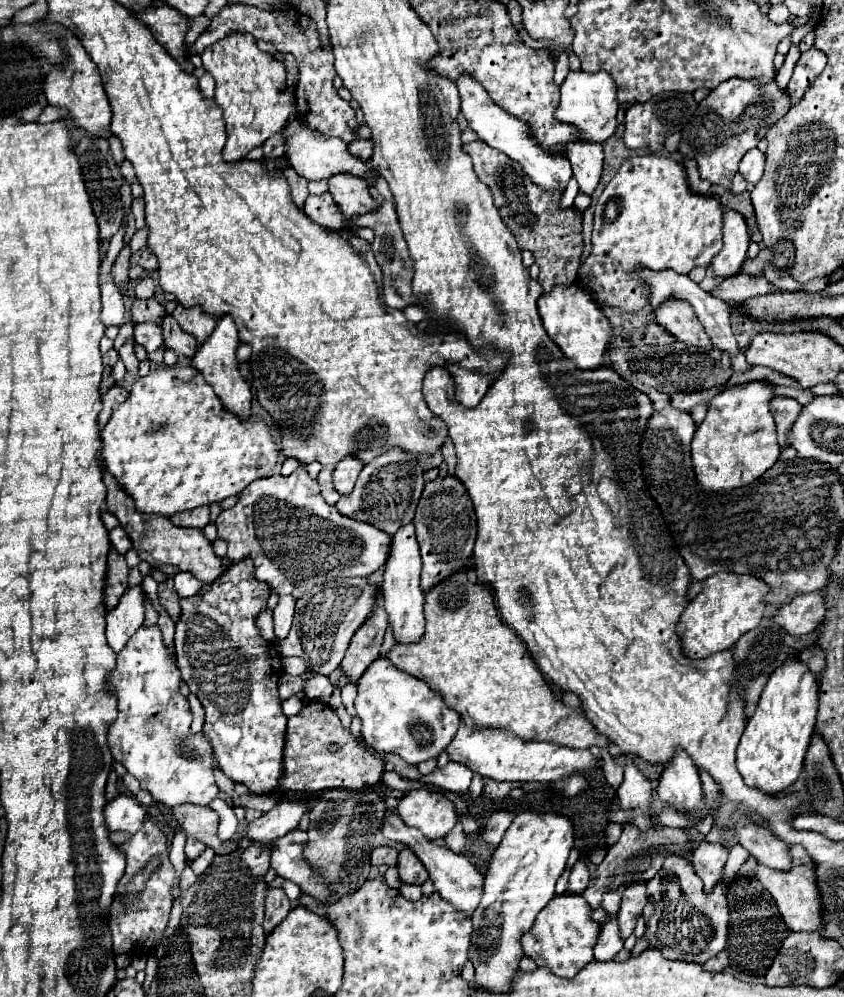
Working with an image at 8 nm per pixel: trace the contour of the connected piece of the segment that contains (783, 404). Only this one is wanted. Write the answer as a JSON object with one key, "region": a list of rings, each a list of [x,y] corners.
{"region":[[[774,396],[770,400],[770,412],[776,420],[776,430],[778,430],[778,438],[780,438],[780,446],[784,448],[786,446],[786,430],[792,426],[794,418],[798,416],[800,412],[800,404],[794,400],[794,398],[786,398],[786,396]]]}

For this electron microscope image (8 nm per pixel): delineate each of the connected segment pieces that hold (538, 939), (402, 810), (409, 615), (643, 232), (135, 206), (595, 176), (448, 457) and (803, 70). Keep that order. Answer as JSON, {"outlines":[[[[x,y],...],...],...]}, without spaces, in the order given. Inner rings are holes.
{"outlines":[[[[556,894],[546,910],[536,916],[534,926],[522,934],[520,942],[524,954],[560,978],[574,978],[584,964],[594,960],[592,950],[600,938],[600,922],[592,920],[592,912],[582,894]]],[[[424,788],[410,790],[398,804],[398,816],[406,826],[418,828],[428,840],[444,838],[458,822],[452,800]]],[[[404,524],[392,534],[388,558],[384,564],[382,592],[386,600],[386,612],[390,616],[390,626],[394,630],[396,642],[416,642],[424,634],[424,592],[420,588],[420,550],[414,536],[414,526]]],[[[634,156],[628,158],[616,176],[608,182],[604,192],[600,194],[594,210],[594,232],[592,232],[592,254],[580,266],[580,286],[588,290],[596,302],[604,302],[608,306],[618,306],[624,312],[634,312],[644,308],[648,302],[646,290],[642,290],[638,278],[634,278],[632,270],[636,266],[664,270],[672,268],[678,274],[688,274],[694,266],[710,266],[712,258],[722,250],[722,216],[724,206],[720,196],[704,196],[694,194],[686,180],[686,170],[680,162],[666,156]],[[608,202],[614,202],[618,208],[616,220],[608,222],[604,218],[604,208]]],[[[140,196],[138,200],[132,200],[132,214],[136,220],[136,230],[140,230],[146,222],[144,222],[144,198]]],[[[570,144],[566,146],[568,160],[572,164],[574,178],[578,182],[578,188],[582,194],[592,194],[598,186],[600,174],[602,174],[602,144]]],[[[447,437],[443,448],[442,448],[442,455],[444,461],[448,464],[448,474],[451,476],[455,476],[454,470],[456,468],[456,453],[454,450],[453,443],[450,439],[450,437]]],[[[810,48],[810,50],[802,52],[800,60],[796,62],[794,74],[788,82],[788,92],[790,92],[792,104],[796,104],[804,96],[804,92],[820,76],[824,66],[826,66],[826,54],[822,54],[820,50]]]]}

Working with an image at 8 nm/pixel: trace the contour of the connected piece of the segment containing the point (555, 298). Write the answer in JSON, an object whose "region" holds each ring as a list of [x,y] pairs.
{"region":[[[560,286],[548,294],[542,294],[538,300],[538,310],[544,322],[548,336],[564,352],[564,356],[580,370],[596,370],[602,366],[604,356],[612,346],[612,324],[600,310],[600,306],[578,286]]]}

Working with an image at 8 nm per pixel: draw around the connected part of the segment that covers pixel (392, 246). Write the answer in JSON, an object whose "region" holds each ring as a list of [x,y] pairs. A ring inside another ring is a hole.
{"region":[[[382,200],[378,204],[378,210],[364,214],[362,220],[358,222],[358,226],[366,226],[366,224],[372,224],[368,228],[372,228],[376,234],[374,242],[372,242],[372,252],[376,256],[378,266],[382,268],[382,274],[384,274],[384,302],[392,308],[398,308],[398,310],[404,306],[416,304],[416,300],[410,298],[410,278],[414,276],[414,264],[410,262],[410,254],[408,254],[408,248],[404,242],[404,234],[402,234],[402,228],[398,224],[398,218],[396,218],[394,202]],[[376,220],[378,220],[378,224],[376,224]]]}

